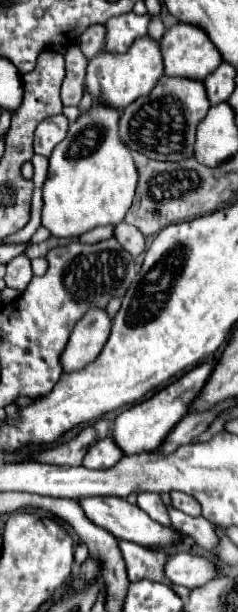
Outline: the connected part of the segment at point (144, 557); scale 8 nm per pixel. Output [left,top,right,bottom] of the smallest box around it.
[118,540,170,584]

